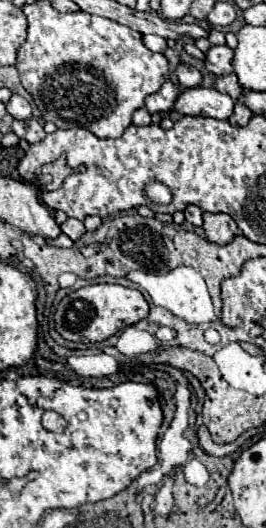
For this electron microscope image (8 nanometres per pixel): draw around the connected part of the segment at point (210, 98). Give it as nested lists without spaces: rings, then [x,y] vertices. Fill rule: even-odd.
[[[206,87],[186,89],[172,105],[172,111],[178,115],[200,115],[212,119],[228,119],[232,115],[232,109],[234,101],[228,95]]]

